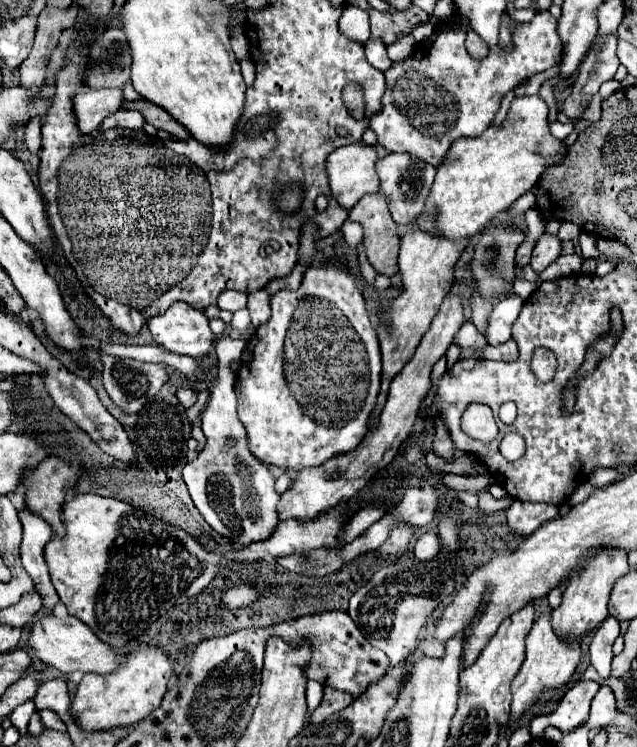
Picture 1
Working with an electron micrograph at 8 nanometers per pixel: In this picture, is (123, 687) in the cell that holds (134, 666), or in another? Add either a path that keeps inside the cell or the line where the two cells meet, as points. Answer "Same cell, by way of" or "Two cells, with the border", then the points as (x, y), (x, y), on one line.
Same cell, by way of (126, 677)

